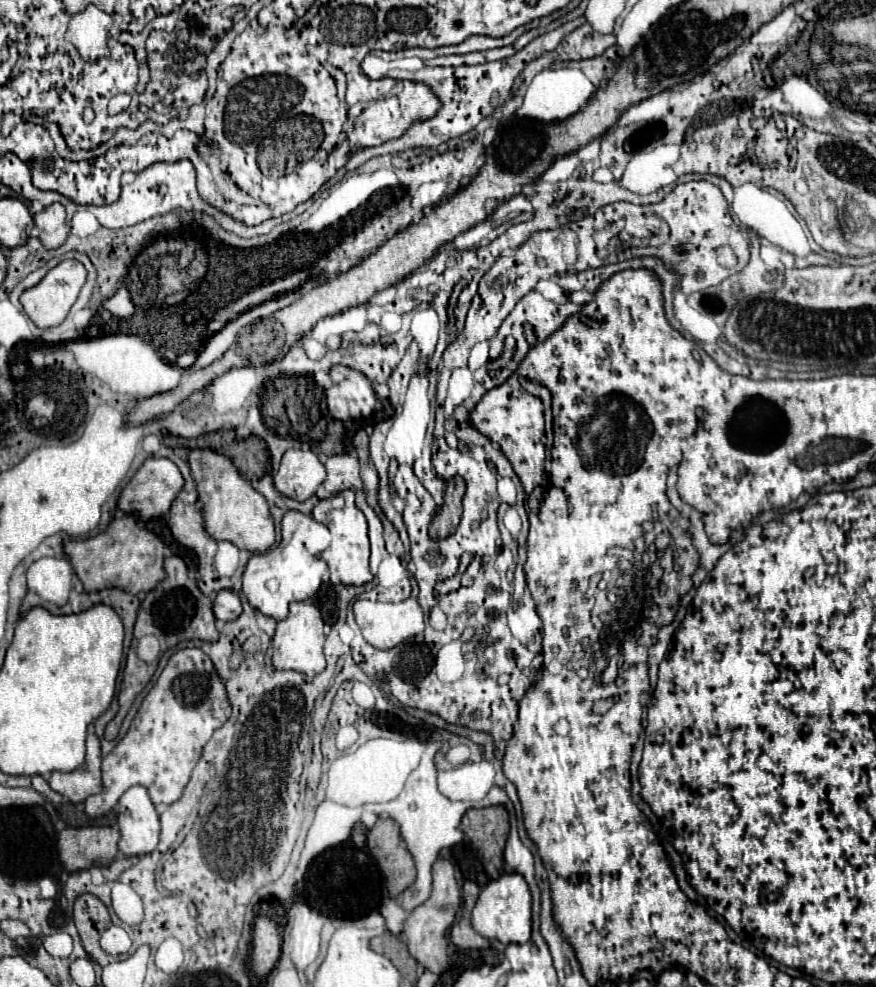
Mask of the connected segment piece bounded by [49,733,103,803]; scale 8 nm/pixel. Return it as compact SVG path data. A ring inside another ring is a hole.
M89 733L86 739L85 765L71 773L53 773L49 785L71 803L83 803L87 797L101 791L101 747L99 739Z

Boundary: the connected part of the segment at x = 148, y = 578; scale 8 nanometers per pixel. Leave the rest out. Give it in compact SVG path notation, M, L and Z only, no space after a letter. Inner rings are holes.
M131 515L115 517L109 523L109 527L95 537L67 539L63 543L63 549L77 577L81 579L85 591L101 591L105 587L119 587L123 591L137 595L137 593L151 591L165 577L163 573L165 545L155 533L137 527Z

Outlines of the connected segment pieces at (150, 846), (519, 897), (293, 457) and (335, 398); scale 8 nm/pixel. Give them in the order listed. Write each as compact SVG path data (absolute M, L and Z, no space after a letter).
M133 785L119 799L117 825L121 831L119 851L125 857L141 857L157 847L159 815L145 787Z
M509 873L491 881L477 899L477 905L471 915L471 925L479 935L487 939L497 939L503 945L529 941L531 939L531 891L525 879L519 873Z
M289 449L273 477L275 489L291 499L307 501L325 481L325 465L311 449Z
M343 365L331 367L333 385L327 389L329 415L339 421L369 417L377 405L369 379Z

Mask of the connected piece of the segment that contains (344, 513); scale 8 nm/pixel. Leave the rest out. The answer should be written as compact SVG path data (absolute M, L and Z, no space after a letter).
M341 491L331 499L323 499L313 509L313 517L321 523L325 523L331 531L331 545L323 551L323 559L329 565L331 583L341 585L363 585L373 579L373 573L369 571L369 537L367 537L367 519L361 509L355 505L355 493L353 491Z

